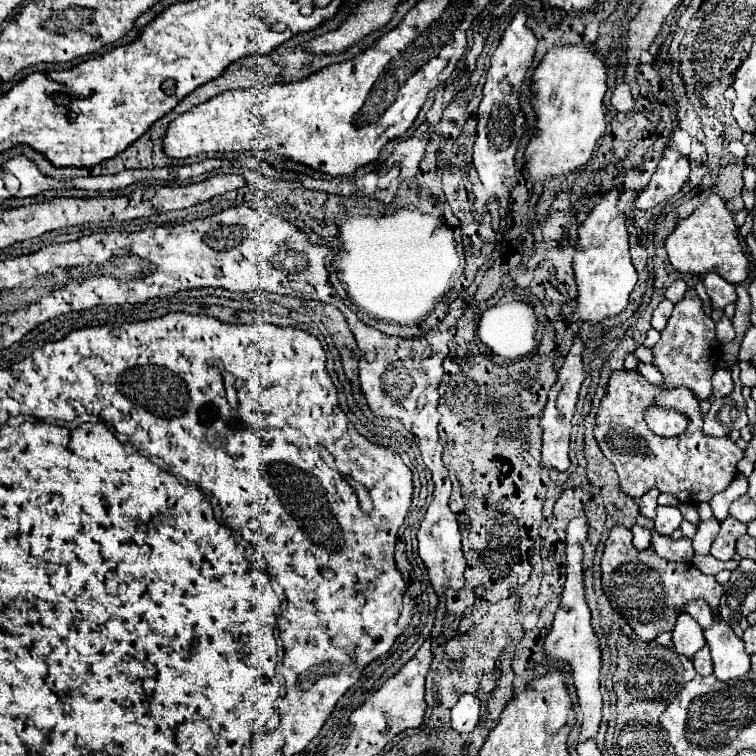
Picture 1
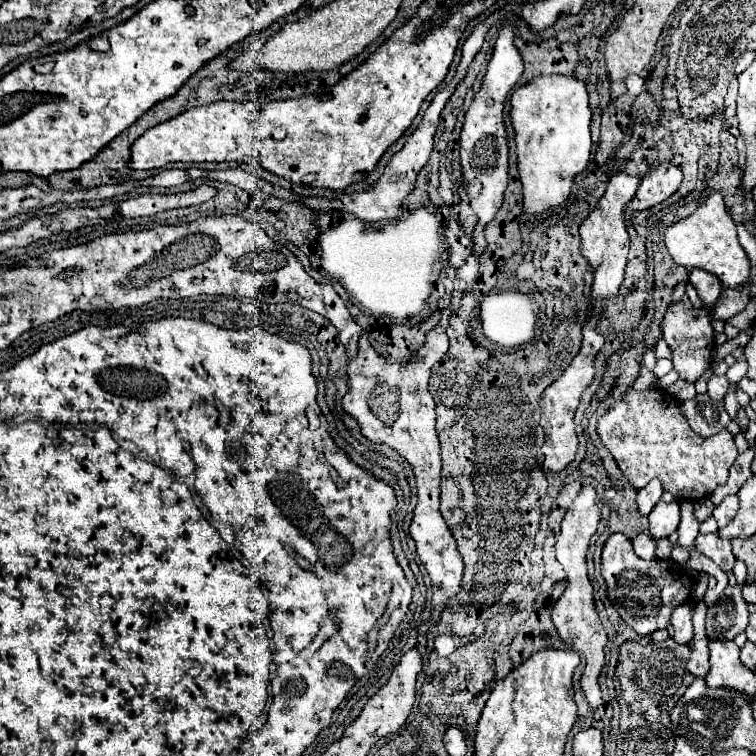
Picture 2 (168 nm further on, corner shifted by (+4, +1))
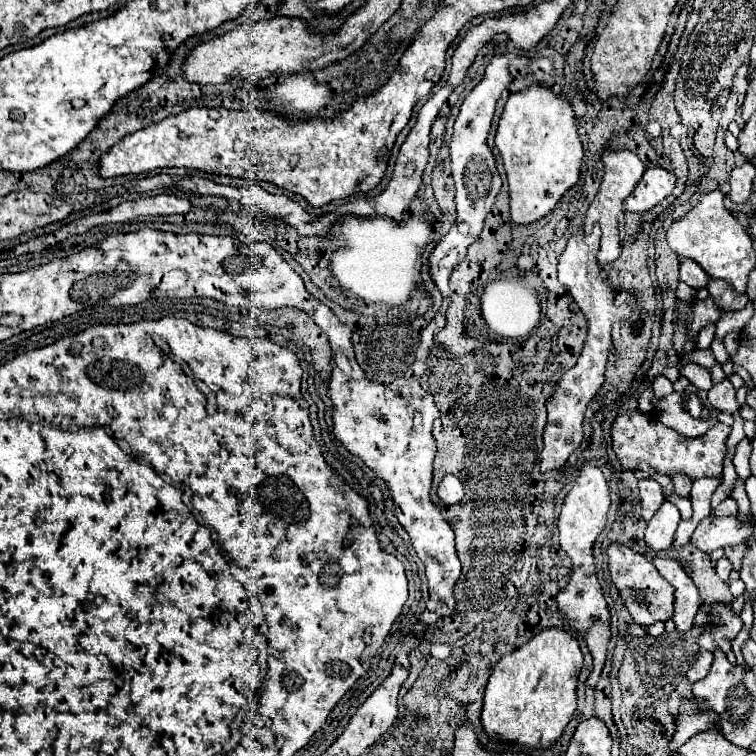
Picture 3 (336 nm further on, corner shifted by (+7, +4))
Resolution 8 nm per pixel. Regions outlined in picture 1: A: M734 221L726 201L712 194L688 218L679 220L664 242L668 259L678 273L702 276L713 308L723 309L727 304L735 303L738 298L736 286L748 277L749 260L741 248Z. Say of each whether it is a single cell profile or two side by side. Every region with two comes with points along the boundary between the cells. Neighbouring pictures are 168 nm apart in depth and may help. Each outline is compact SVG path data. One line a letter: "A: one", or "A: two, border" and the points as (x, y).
A: two, border (702, 276), (711, 271), (736, 284)

